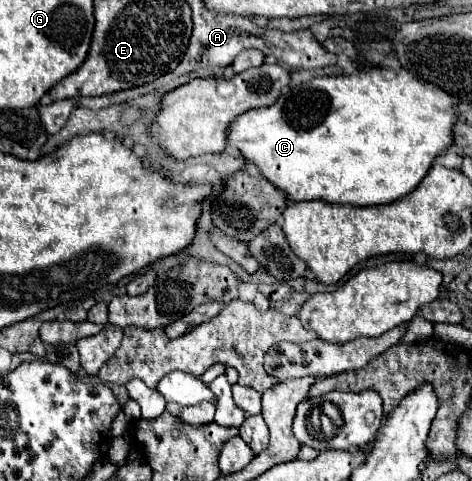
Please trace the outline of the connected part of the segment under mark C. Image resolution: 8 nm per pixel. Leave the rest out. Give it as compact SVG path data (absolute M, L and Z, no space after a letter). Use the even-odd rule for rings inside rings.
M360 69L352 75L338 75L338 77L314 77L308 83L302 83L288 93L280 95L274 105L268 109L250 109L244 113L244 117L238 117L232 123L232 129L228 129L228 145L236 147L240 151L240 157L244 161L252 161L264 179L268 179L276 189L284 191L290 201L326 201L326 203L342 203L342 205L382 205L382 203L392 203L404 195L408 195L428 173L432 159L444 151L452 143L452 125L456 123L456 115L452 115L452 107L456 105L456 99L444 93L442 89L414 77L410 71L390 71L390 69Z

